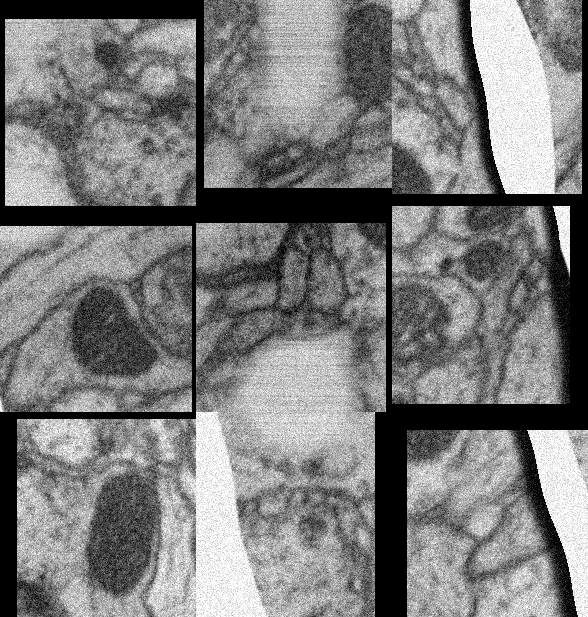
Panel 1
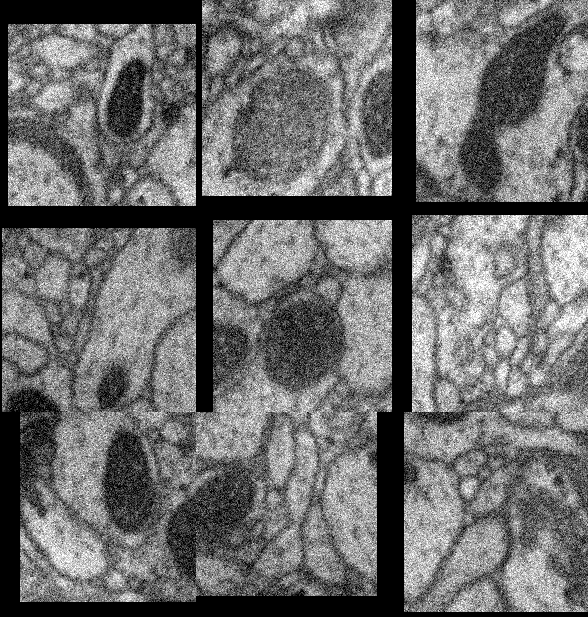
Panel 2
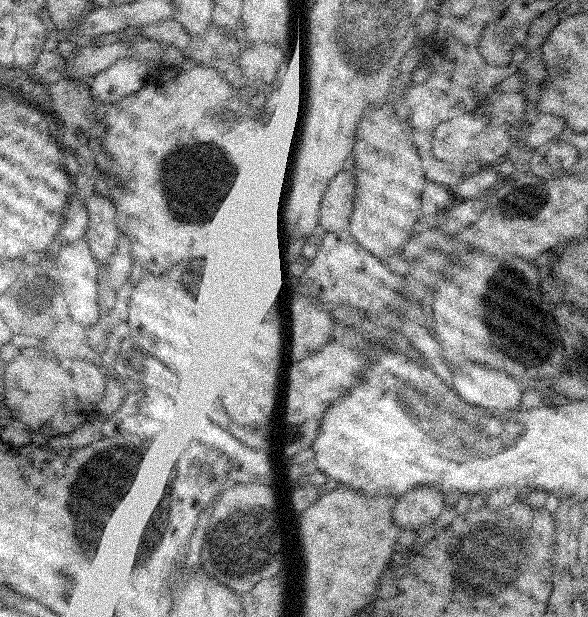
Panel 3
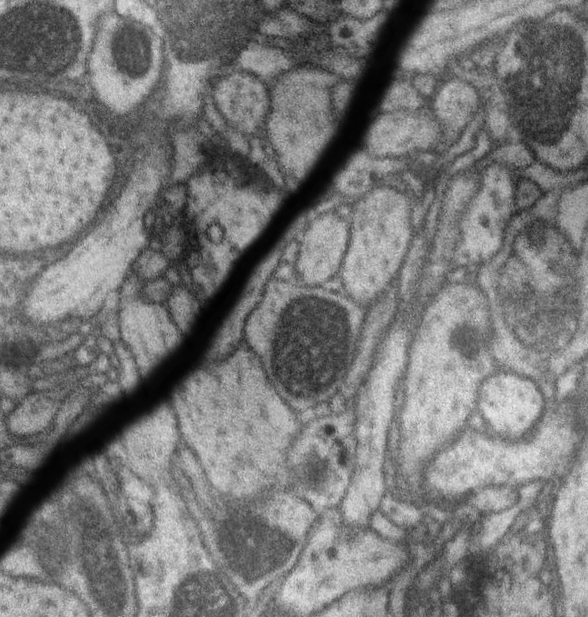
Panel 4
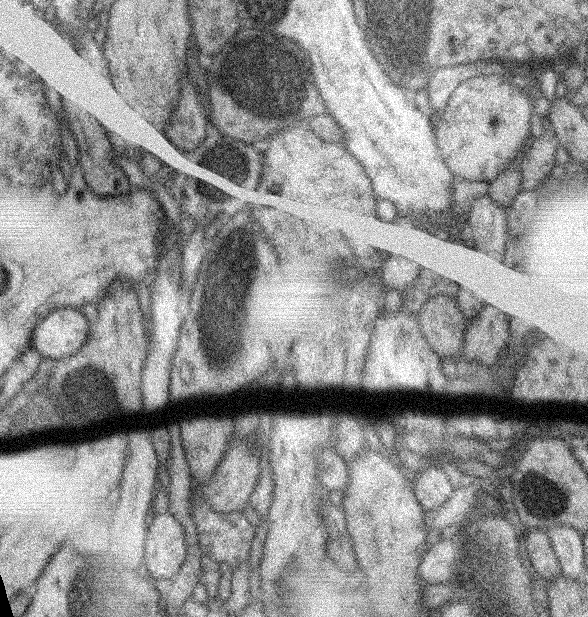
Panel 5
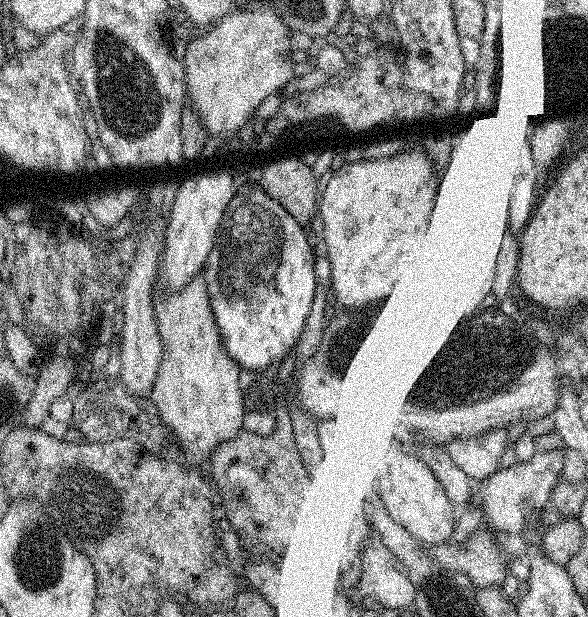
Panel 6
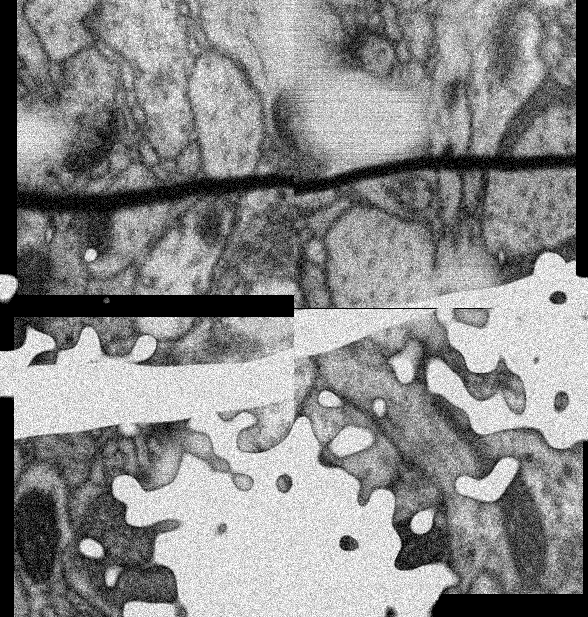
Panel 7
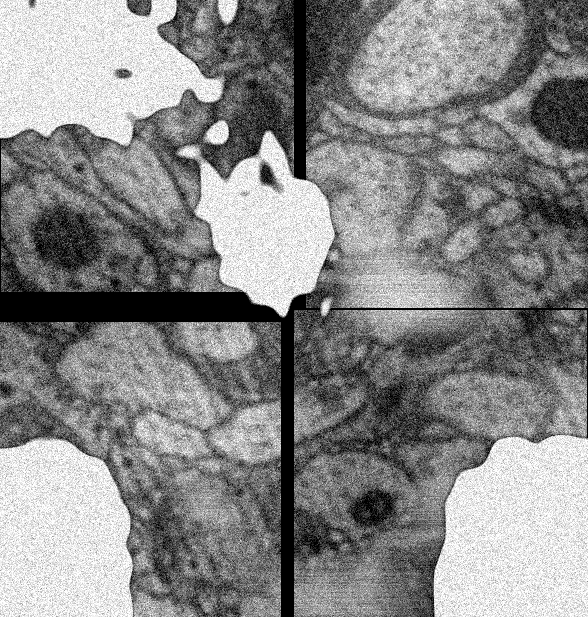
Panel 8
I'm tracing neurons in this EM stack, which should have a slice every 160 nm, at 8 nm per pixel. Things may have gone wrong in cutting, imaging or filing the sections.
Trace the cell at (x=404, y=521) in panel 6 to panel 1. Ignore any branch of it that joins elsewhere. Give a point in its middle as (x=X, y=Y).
(x=520, y=608)

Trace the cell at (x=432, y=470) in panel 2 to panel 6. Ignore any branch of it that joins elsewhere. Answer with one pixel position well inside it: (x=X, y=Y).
(x=391, y=201)

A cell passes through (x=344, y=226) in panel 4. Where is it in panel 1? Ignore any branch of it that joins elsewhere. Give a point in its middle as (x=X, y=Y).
(x=530, y=530)

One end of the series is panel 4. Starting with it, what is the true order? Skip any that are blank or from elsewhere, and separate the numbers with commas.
4, 5, 1, 3, 2, 7, 8, 6

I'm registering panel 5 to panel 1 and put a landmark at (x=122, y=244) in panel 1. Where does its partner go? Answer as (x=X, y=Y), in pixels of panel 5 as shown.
(x=101, y=452)

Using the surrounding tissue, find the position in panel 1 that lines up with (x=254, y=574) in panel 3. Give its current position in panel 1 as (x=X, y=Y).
(x=401, y=357)

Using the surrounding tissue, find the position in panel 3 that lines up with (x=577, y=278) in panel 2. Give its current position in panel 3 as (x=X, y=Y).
(x=574, y=73)

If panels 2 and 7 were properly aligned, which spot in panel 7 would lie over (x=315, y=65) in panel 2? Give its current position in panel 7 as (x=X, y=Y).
(x=100, y=501)

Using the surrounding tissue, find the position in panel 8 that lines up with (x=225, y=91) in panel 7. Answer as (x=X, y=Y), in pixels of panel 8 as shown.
(x=483, y=421)

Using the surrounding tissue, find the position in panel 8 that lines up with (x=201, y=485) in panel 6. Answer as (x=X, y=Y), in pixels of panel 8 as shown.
(x=76, y=345)

